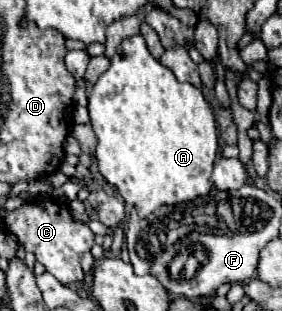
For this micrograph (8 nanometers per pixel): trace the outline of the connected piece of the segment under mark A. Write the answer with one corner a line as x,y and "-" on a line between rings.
142,35
126,37
112,65
98,77
88,95
90,123
98,139
96,159
104,179
116,187
128,205
138,207
140,217
148,217
160,205
176,205
206,195
212,189
210,173
218,155
218,133
212,107
206,103
202,91
192,83
180,83
174,73
154,59

